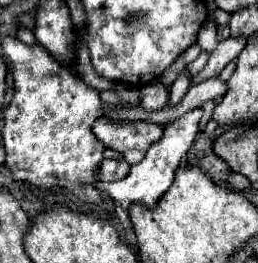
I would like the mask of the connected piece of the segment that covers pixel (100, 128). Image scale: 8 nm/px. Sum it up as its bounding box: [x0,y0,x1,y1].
[93,118,163,152]

